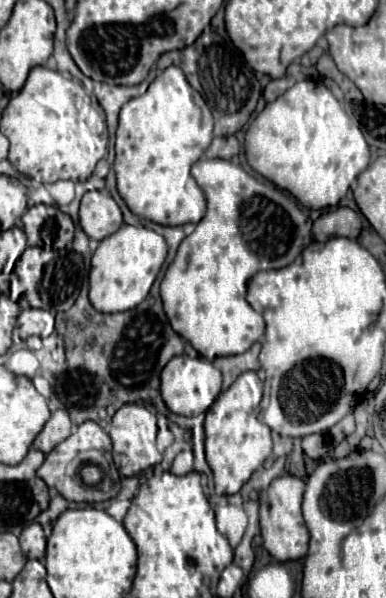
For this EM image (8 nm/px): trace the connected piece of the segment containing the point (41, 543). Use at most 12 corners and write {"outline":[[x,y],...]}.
{"outline":[[28,525],[20,535],[20,547],[28,559],[44,559],[43,527]]}

